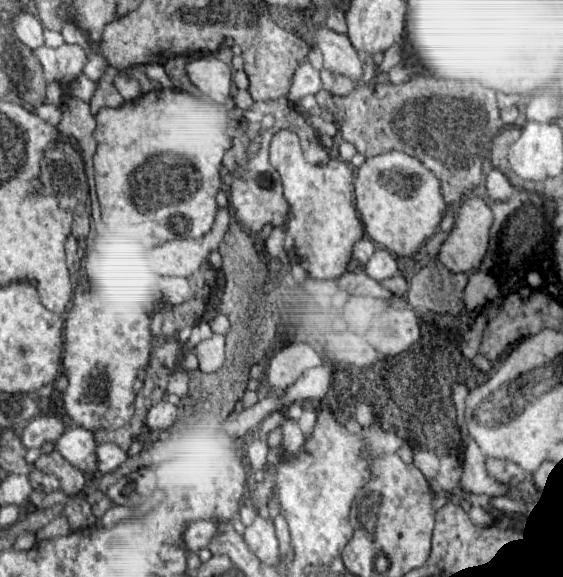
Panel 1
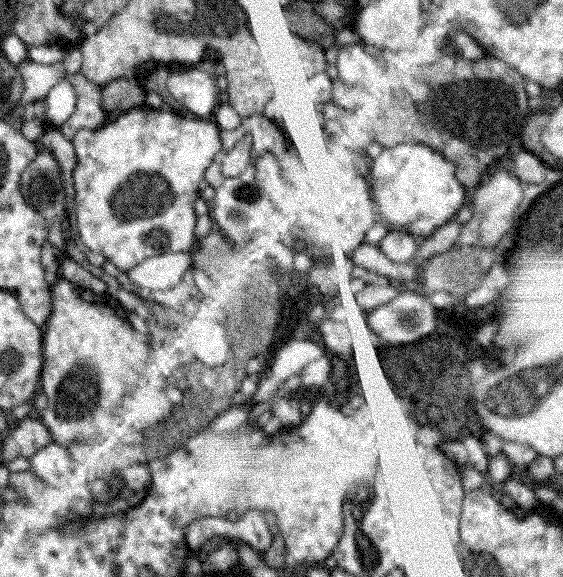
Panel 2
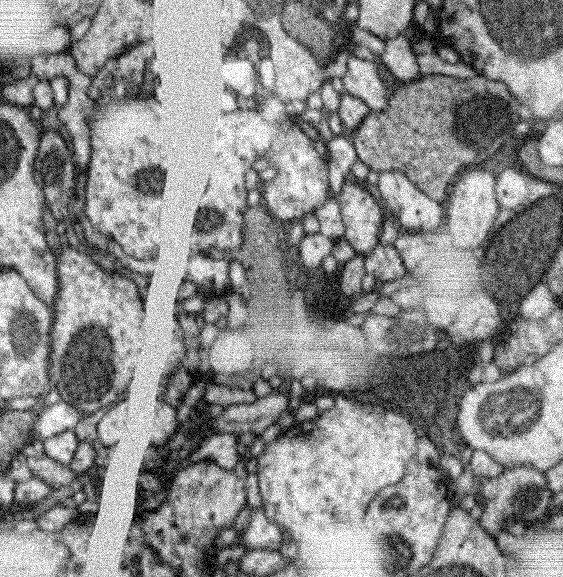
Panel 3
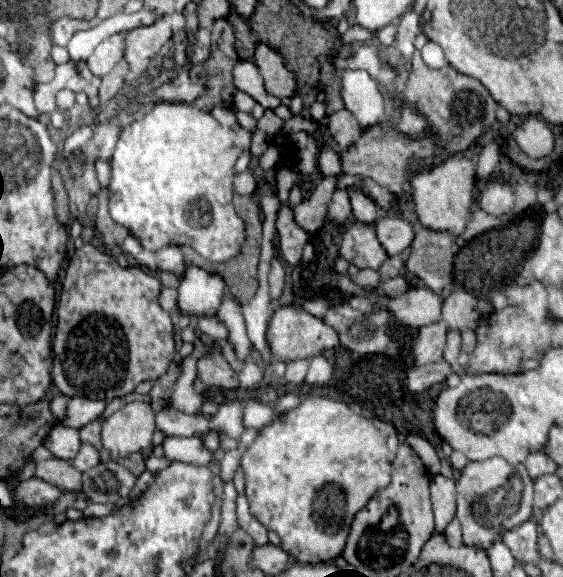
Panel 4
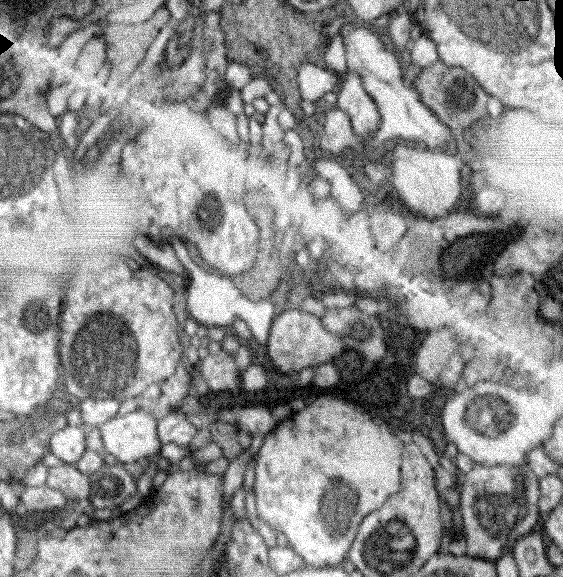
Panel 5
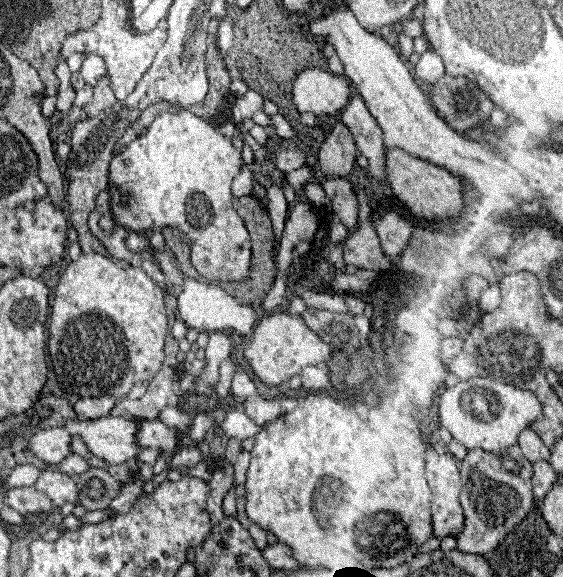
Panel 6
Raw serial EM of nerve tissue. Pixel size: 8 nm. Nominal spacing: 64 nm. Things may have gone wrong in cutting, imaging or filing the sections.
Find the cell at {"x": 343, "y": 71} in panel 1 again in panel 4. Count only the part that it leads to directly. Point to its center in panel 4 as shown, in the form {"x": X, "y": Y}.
{"x": 362, "y": 96}

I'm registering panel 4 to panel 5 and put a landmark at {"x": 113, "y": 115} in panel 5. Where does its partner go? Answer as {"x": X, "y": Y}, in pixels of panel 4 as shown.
{"x": 104, "y": 113}

